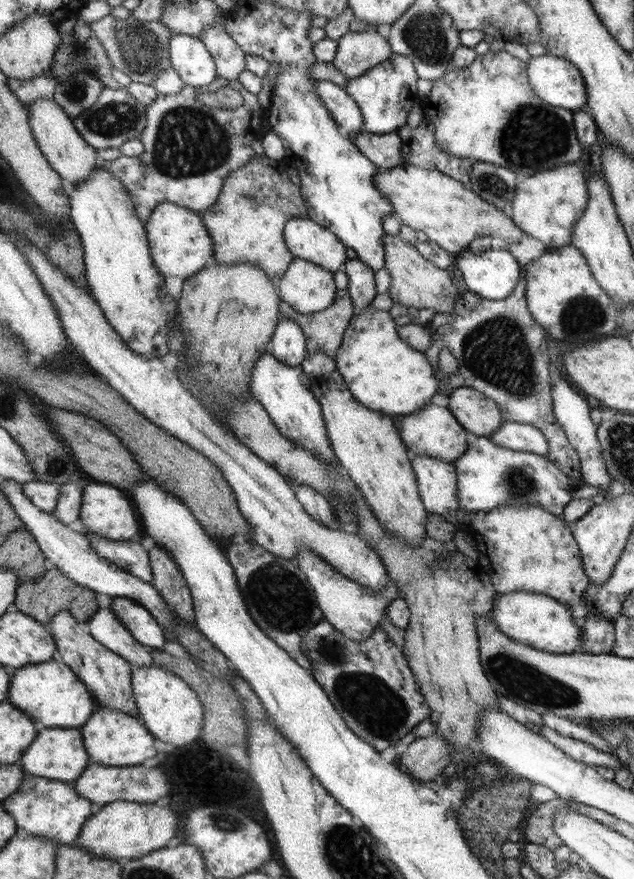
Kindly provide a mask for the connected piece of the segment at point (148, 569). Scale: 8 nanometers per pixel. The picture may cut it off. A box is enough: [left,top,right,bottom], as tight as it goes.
[85,530,154,584]

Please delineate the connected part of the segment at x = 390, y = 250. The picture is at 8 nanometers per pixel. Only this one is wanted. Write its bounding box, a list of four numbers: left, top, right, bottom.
[384,234,463,314]

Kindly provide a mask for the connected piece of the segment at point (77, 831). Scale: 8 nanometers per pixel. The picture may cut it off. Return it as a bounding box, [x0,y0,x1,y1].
[2,774,92,844]

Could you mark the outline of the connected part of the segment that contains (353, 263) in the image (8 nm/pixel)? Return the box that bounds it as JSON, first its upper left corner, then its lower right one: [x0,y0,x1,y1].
[343,258,377,316]

